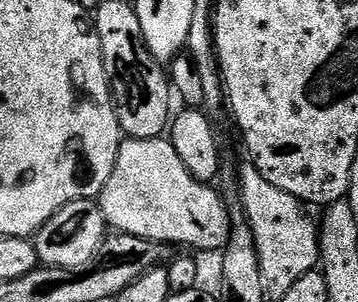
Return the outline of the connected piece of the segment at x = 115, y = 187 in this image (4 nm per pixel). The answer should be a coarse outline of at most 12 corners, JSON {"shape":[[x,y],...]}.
{"shape":[[124,138],[97,202],[108,228],[227,246],[224,196],[170,138]]}

